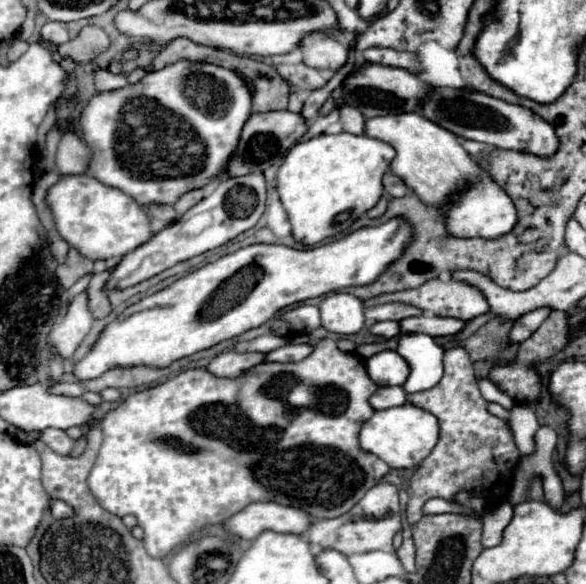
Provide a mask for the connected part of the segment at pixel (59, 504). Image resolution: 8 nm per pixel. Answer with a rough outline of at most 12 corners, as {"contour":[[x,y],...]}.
{"contour":[[51,501],[49,511],[55,519],[73,515],[65,501]]}

